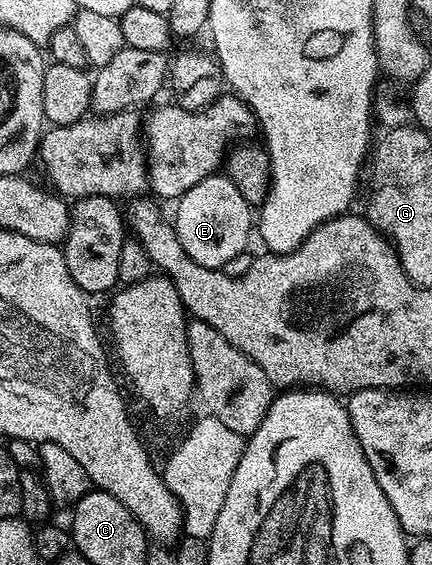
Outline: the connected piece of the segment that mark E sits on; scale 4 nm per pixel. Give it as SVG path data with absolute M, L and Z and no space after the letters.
M217 173L206 176L198 181L198 185L181 195L175 207L176 236L182 249L186 249L188 256L198 261L198 265L222 269L226 261L249 250L248 238L251 235L253 238L254 235L254 211L246 197L242 197L242 193L234 189L227 175Z

